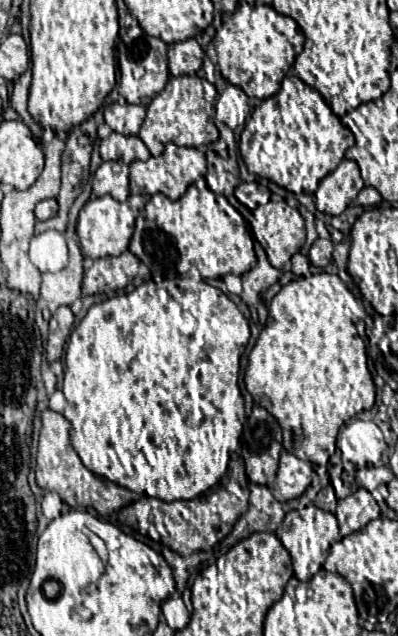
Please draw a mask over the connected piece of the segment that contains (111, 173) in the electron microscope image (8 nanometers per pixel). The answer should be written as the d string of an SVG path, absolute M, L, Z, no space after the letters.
M102 162L92 176L92 190L96 196L110 194L118 202L124 202L130 194L128 188L128 164L124 162Z

